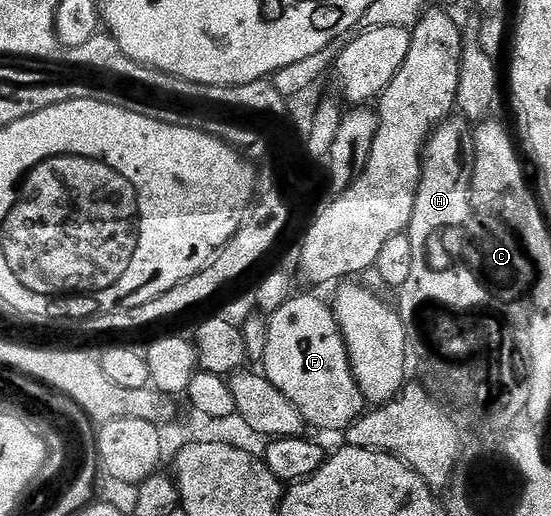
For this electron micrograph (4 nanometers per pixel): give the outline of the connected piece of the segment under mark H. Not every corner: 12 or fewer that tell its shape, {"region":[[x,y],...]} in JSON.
{"region":[[455,114],[432,132],[406,236],[413,267],[400,318],[434,299],[479,303],[467,272],[431,248],[467,216],[473,128]]}

